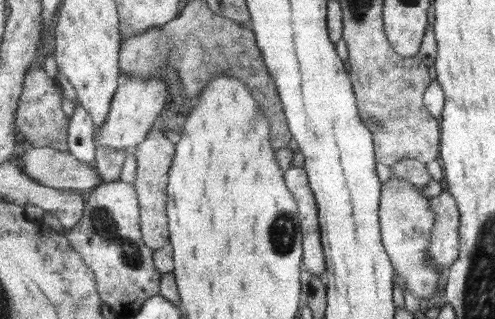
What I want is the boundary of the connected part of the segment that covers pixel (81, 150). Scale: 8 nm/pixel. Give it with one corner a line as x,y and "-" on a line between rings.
76,104
70,117
68,145
69,152
79,160
96,166
95,124
93,117
81,104

